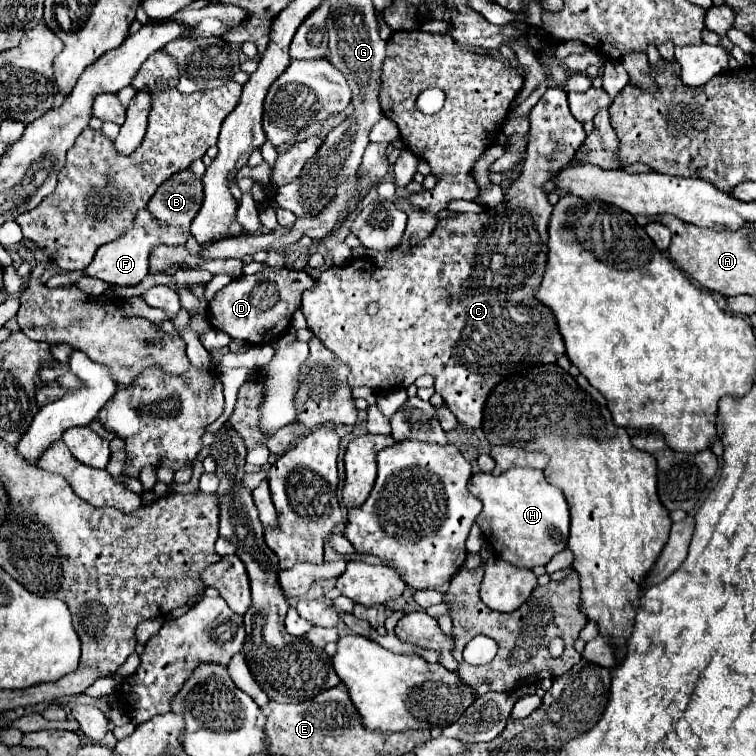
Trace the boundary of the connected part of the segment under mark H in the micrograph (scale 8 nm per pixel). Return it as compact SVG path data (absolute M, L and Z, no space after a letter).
M512 467L500 475L476 473L468 489L484 503L476 523L500 559L516 567L532 569L546 565L558 551L568 547L570 509L564 493L546 481L544 471Z

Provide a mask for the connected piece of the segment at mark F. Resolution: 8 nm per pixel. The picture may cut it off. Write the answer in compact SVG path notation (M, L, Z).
M140 209L134 215L134 225L126 229L124 235L118 237L116 241L102 245L96 251L94 261L84 271L86 275L108 281L112 285L138 285L148 275L148 257L152 249L158 245L168 245L168 247L186 245L186 237L188 235L182 229L176 229L176 225L174 227L164 225L164 221L156 221L156 217L152 217L146 209Z

